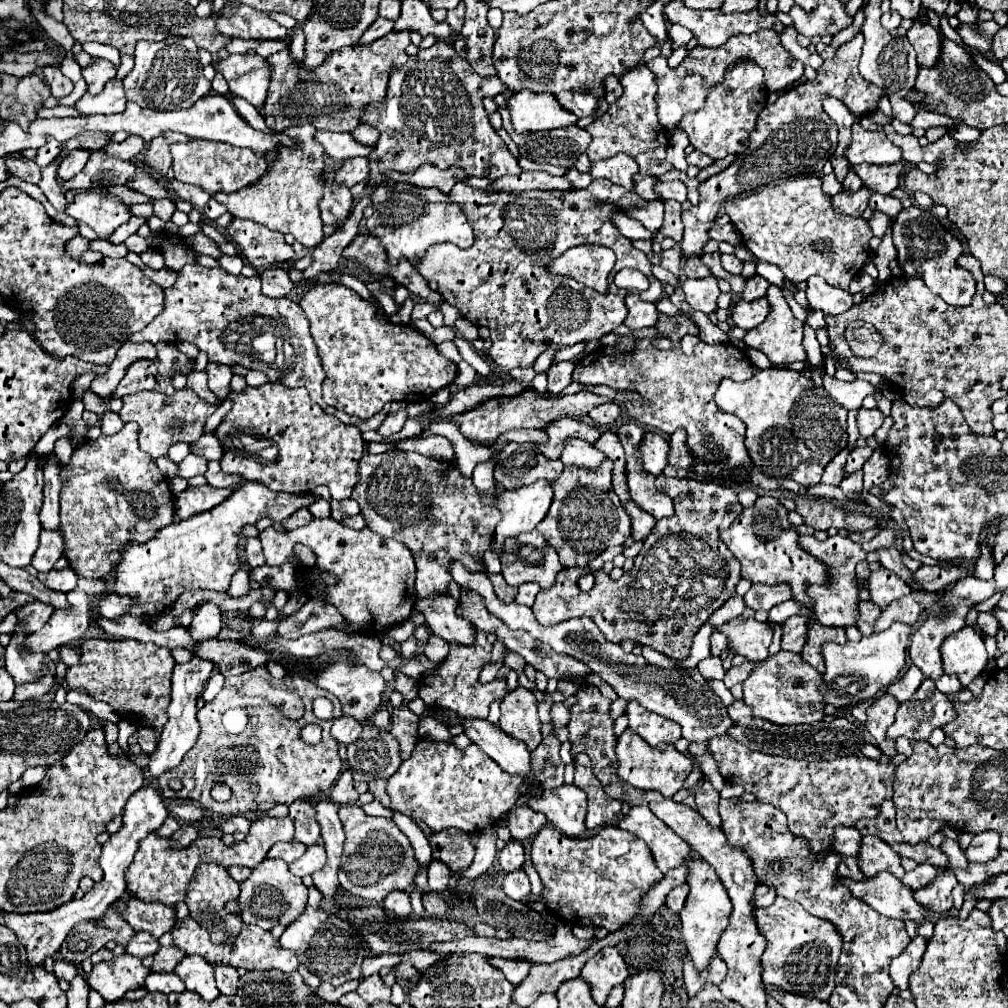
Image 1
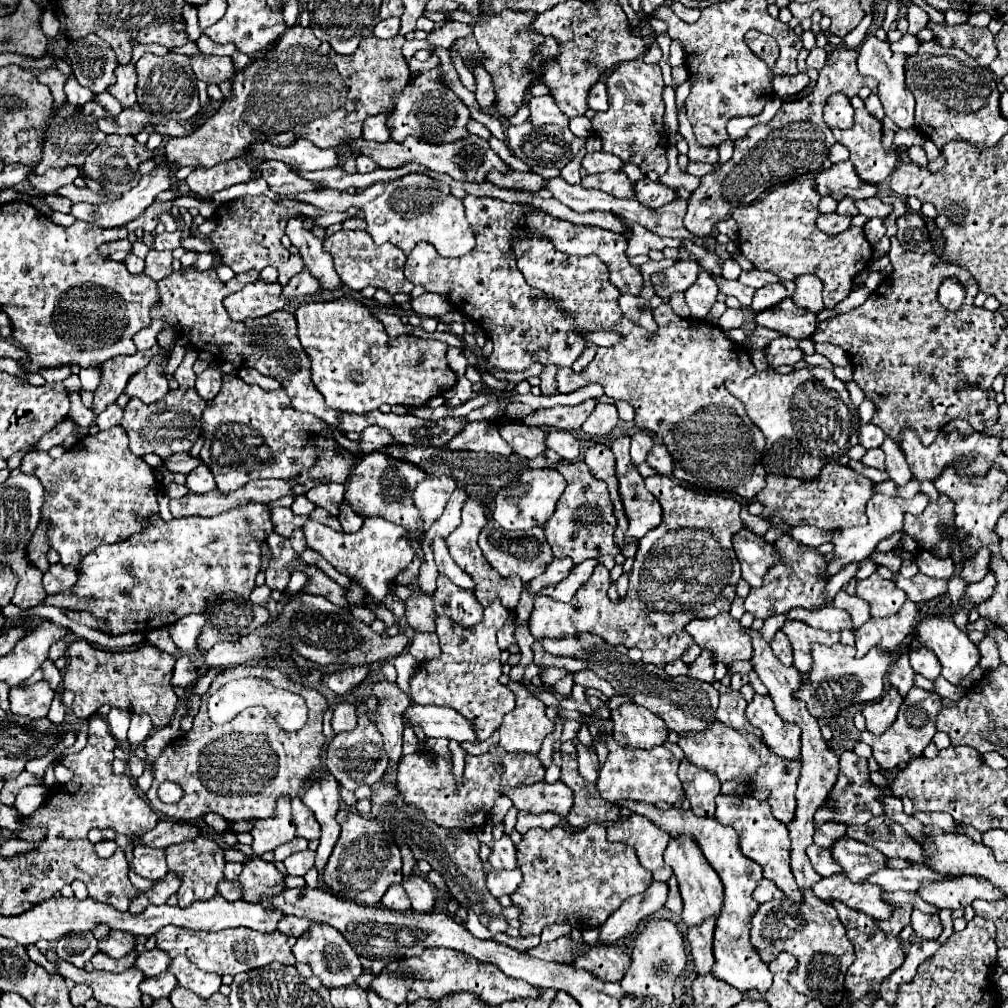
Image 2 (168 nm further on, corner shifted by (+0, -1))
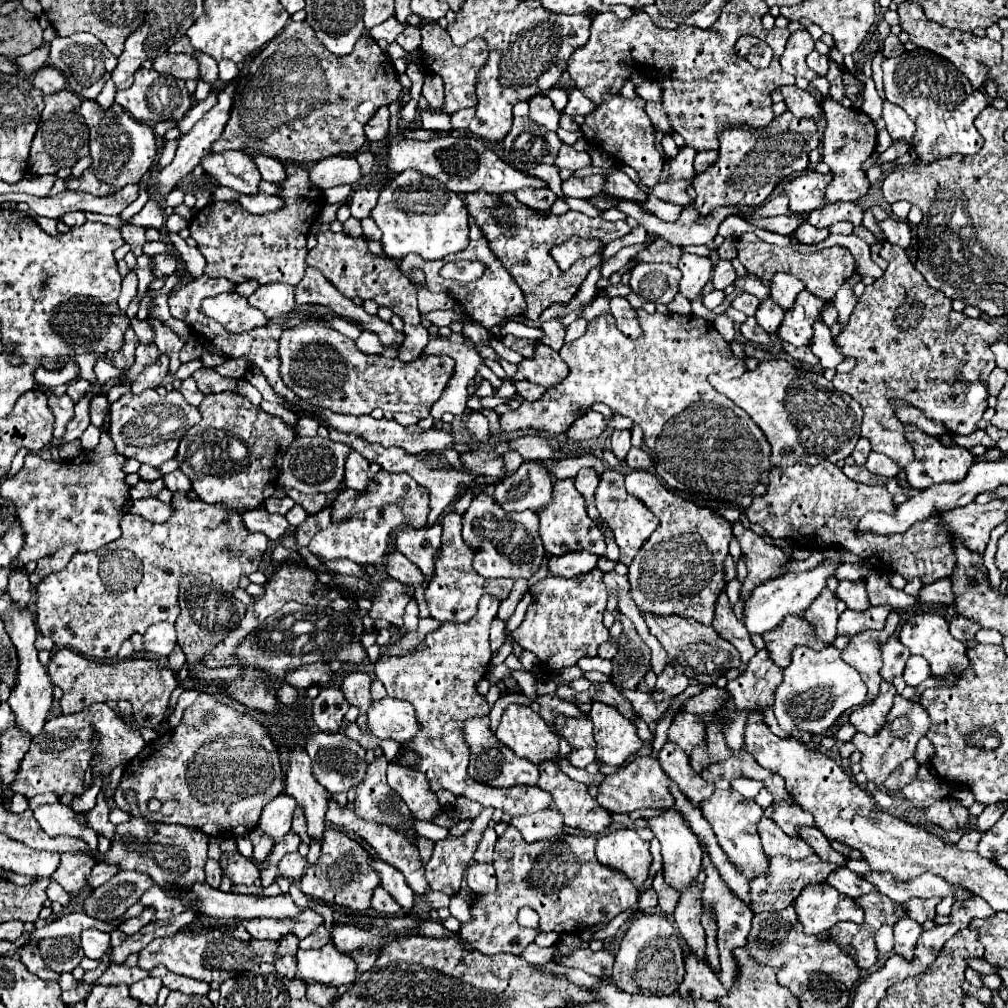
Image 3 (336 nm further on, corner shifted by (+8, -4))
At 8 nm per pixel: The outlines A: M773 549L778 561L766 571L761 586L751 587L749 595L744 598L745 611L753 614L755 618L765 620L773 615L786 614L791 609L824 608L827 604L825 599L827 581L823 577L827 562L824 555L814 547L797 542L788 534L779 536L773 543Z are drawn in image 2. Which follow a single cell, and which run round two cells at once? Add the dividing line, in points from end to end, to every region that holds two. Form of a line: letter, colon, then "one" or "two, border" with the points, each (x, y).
A: one

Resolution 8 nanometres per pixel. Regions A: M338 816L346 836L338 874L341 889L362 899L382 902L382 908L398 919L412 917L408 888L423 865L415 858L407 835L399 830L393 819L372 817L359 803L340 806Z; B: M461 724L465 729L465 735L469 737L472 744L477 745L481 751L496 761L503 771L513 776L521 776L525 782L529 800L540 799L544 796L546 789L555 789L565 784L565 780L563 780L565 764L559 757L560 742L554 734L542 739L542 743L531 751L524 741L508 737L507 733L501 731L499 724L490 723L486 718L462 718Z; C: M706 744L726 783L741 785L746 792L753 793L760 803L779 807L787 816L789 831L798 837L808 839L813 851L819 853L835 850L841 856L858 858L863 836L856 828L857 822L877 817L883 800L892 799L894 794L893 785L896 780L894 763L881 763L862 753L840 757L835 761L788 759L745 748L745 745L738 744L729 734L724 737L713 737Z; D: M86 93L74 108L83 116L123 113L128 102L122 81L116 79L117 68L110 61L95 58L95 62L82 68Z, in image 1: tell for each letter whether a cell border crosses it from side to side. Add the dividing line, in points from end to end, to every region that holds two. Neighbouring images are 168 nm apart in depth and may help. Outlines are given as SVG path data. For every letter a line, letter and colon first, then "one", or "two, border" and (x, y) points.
A: two, border (408, 890), (393, 890), (381, 901)
B: two, border (532, 751), (530, 753), (532, 773), (546, 788)
C: two, border (855, 826), (839, 825), (833, 834), (832, 849)
D: two, border (115, 78), (111, 78), (97, 94), (86, 92)

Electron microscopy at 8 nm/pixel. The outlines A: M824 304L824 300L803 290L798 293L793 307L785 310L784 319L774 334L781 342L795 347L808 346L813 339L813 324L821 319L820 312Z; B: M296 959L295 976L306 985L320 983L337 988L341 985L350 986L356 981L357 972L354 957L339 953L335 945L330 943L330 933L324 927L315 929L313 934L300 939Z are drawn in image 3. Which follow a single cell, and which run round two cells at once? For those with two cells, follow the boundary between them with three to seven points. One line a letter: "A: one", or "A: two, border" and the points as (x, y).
A: one
B: two, border (329, 942), (319, 948), (299, 948)

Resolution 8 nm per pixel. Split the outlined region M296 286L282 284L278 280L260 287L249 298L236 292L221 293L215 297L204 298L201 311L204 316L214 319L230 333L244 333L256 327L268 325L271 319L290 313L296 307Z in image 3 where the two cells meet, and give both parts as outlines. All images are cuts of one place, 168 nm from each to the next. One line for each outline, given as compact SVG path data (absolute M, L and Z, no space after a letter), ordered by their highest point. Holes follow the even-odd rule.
M278 280L260 287L249 296L249 305L261 310L268 319L290 313L296 307L296 286Z
M236 292L221 293L204 298L201 305L204 316L214 319L230 333L244 333L268 325L270 319L261 310L251 307L247 297Z

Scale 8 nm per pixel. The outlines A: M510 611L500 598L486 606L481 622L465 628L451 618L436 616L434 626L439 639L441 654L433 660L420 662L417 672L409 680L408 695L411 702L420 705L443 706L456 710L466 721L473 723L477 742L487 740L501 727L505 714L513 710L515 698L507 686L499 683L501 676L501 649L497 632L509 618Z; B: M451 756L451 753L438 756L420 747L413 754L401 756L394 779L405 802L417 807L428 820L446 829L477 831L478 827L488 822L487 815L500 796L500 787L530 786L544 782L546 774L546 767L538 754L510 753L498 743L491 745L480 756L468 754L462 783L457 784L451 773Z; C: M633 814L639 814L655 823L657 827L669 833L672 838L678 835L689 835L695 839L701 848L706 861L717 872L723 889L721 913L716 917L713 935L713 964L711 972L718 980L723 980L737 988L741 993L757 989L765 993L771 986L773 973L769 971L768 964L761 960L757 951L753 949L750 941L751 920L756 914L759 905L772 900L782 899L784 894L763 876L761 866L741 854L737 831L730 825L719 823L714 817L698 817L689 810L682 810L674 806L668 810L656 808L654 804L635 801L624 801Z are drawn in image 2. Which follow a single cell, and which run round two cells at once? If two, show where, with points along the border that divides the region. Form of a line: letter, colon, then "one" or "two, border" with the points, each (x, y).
A: one
B: one
C: two, border (764, 877), (756, 885), (751, 895), (760, 904)

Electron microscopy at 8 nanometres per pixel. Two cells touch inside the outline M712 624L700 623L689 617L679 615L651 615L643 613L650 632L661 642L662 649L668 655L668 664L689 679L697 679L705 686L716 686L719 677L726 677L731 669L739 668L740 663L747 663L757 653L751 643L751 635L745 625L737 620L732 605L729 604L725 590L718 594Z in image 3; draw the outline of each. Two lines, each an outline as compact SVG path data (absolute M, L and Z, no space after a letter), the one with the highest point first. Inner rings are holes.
M725 590L718 594L717 606L714 612L713 630L736 647L737 651L741 654L742 663L746 664L749 660L753 659L757 649L751 643L752 636L747 631L745 625L735 617Z
M643 613L650 632L661 642L668 655L668 664L689 679L697 679L705 686L716 686L719 677L726 677L731 669L739 668L741 654L729 641L713 630L712 624L700 623L689 617L679 615L651 615Z

